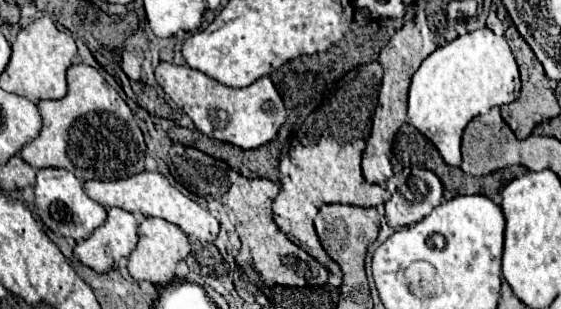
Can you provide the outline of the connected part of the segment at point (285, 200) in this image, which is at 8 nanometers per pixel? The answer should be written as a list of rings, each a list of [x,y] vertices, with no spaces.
[[[380,63],[360,65],[350,73],[346,73],[338,81],[336,91],[326,101],[326,105],[318,107],[308,115],[304,125],[298,129],[294,141],[290,143],[288,155],[280,159],[282,189],[276,197],[276,203],[272,205],[276,225],[280,227],[280,231],[284,231],[290,237],[290,241],[306,249],[306,253],[310,253],[336,277],[342,277],[342,271],[338,263],[326,255],[316,237],[314,217],[318,209],[330,203],[376,207],[390,199],[390,193],[380,185],[368,183],[362,177],[360,169],[362,151],[366,147],[372,129],[374,109],[378,105],[380,81],[382,81]]]

